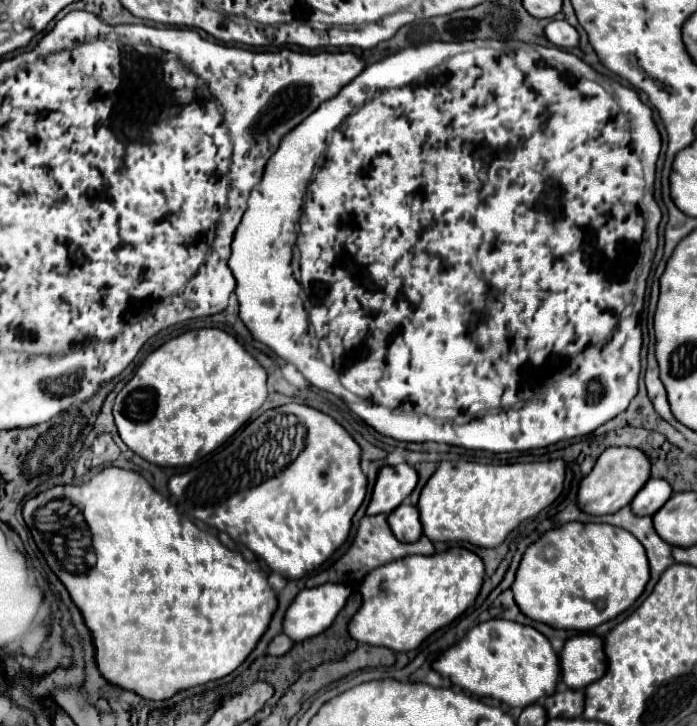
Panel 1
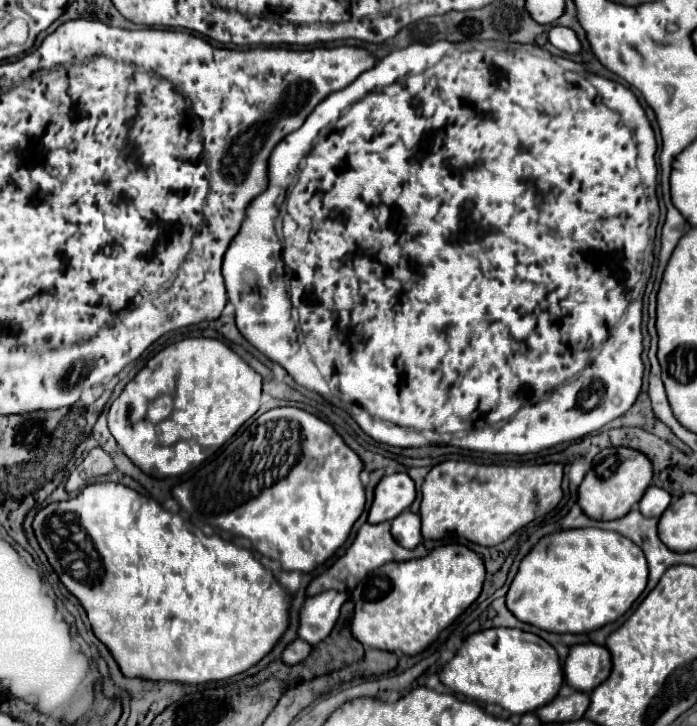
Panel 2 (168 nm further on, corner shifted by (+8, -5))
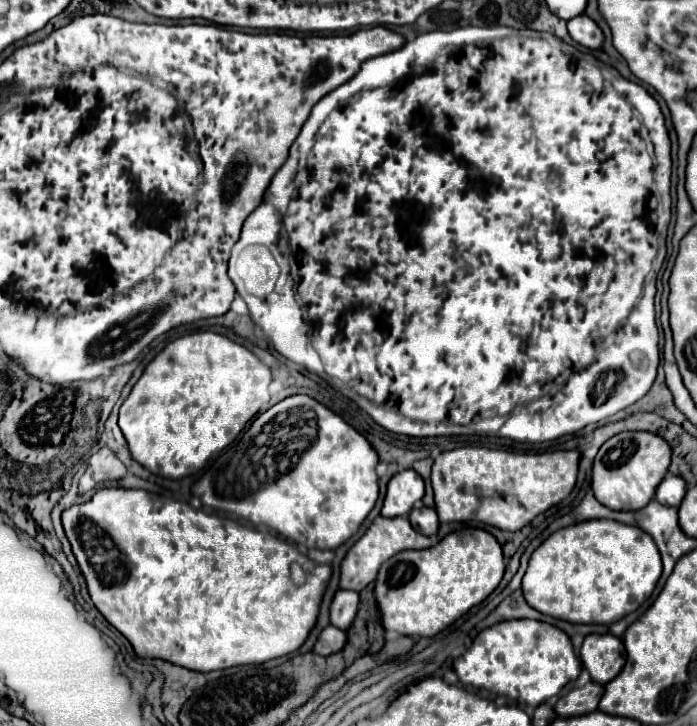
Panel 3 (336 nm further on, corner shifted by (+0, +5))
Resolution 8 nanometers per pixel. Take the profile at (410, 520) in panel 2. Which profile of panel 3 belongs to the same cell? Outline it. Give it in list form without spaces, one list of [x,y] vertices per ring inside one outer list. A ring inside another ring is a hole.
[[[416,506],[410,512],[410,522],[424,536],[434,536],[438,532],[438,514],[436,514],[434,508]]]

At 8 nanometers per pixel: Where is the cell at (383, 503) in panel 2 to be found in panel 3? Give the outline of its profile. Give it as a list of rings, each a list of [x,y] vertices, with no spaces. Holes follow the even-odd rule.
[[[402,470],[388,482],[388,492],[382,506],[382,516],[406,516],[414,502],[424,496],[424,480],[414,470]]]

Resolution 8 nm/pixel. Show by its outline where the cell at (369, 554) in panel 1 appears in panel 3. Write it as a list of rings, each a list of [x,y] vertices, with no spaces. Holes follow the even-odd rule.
[[[378,516],[370,528],[366,530],[366,534],[348,550],[346,558],[342,560],[342,574],[340,574],[340,588],[344,590],[364,590],[378,574],[380,566],[392,558],[394,554],[402,552],[402,550],[412,550],[412,548],[430,548],[432,546],[432,538],[418,534],[416,530],[412,530],[412,524],[408,522],[406,516],[398,516],[398,518],[384,518]]]

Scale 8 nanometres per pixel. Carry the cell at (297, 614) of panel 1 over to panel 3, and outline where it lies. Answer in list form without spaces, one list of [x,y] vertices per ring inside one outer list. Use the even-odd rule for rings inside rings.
[[[338,590],[330,608],[330,620],[336,628],[348,630],[352,626],[356,614],[358,614],[358,604],[360,604],[360,594],[354,590]]]

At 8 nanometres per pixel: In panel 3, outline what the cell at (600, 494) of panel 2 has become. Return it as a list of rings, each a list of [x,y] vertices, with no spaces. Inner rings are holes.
[[[620,432],[606,440],[594,458],[592,492],[610,510],[640,510],[652,500],[658,484],[666,476],[670,458],[672,448],[664,438],[652,432]]]

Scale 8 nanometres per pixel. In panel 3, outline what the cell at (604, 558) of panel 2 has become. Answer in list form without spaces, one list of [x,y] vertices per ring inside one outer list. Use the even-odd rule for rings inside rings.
[[[586,520],[550,534],[534,550],[522,590],[532,608],[556,620],[612,624],[652,596],[660,574],[660,552],[650,534],[616,520]]]

